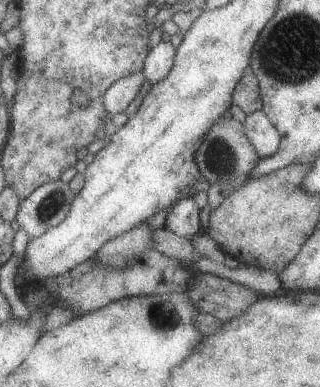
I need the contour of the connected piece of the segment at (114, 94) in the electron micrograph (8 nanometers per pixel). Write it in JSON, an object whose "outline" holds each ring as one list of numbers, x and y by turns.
{"outline":[[142,71,116,82,112,86,112,92,108,92,108,96,105,98,110,114,116,116,116,114,126,112,128,106,140,96,147,79,146,72]]}

